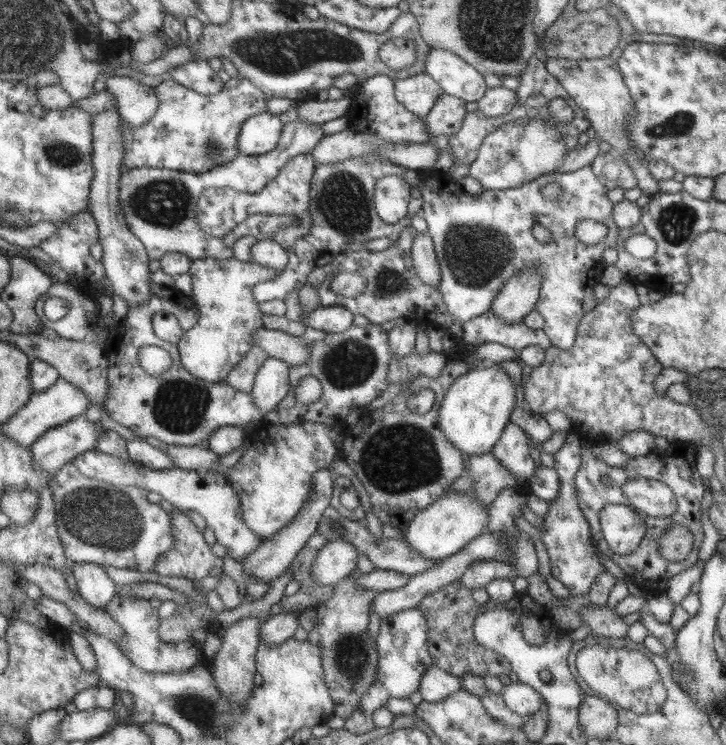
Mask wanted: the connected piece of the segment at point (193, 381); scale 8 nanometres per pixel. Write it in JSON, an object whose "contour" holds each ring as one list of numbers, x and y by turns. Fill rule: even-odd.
{"contour":[[150,282,150,300,136,306,128,306,126,318,114,324,116,327,115,338,110,338,112,350,108,350,110,362,107,380,109,381,110,396,105,400,105,412,116,422,126,426,138,438,154,436,167,445,200,445,202,440,223,426,242,427,247,424,257,426,265,420,264,415,252,398,251,392,242,392,232,388,226,382,213,383,195,377,184,368,177,344,168,343,155,336,152,326,152,316,156,312,173,314,186,332,198,320,200,311,191,296,186,296,184,301,158,291,156,285],[144,346,160,346,167,350,172,357,172,366,159,378,148,374,140,361,138,350]]}

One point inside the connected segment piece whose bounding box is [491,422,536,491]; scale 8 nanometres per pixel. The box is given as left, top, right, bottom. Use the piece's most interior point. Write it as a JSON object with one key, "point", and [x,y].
{"point":[513,451]}

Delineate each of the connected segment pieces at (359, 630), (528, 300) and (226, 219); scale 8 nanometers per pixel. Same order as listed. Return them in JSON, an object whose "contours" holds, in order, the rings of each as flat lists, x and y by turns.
{"contours":[[[356,569,346,578,342,578,334,586,334,594,322,606,317,607,317,627,320,633,319,646,322,648,322,666,325,673,325,682,330,692,330,697,334,702,334,714,345,720,356,711,361,704,363,697,368,694,371,687,374,686,378,677,378,647,377,639,372,639,368,633,368,622,372,614,370,608,372,600,378,594,374,590,360,590,356,584,356,577,362,574]],[[535,266,516,274,496,294,490,304,490,311,508,323,522,323,530,311,538,309,542,284,543,275]],[[311,153,295,156,288,161,280,174,262,188,258,193,244,193,231,188,206,188,199,197,197,205,197,224,202,232,212,237,221,238,239,226,248,216,253,214,294,216,298,219,298,226,280,228,274,236,274,241,280,243,284,249,293,249,300,238,305,238,311,228,309,205,311,202,310,189,316,168,314,156]]]}

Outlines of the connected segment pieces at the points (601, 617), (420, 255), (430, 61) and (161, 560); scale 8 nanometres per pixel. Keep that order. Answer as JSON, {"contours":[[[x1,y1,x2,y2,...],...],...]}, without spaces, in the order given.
{"contours":[[[590,604,584,606,580,611,580,618,583,624,589,625,595,636,622,638,627,636,628,628,630,628,630,625,624,622,623,616,607,605]],[[418,233,411,252,418,277,427,286,438,288,442,276,432,238,428,234]],[[430,47,426,56,426,73,442,87,444,93,467,103,478,102,488,90,485,76,450,50]],[[176,509,171,513,171,516,172,534,174,534,176,542,172,549,156,559,154,572,157,572,160,576,182,576,182,578,190,578,194,582,202,580,206,576,220,576,224,572,222,570,223,558,212,552,210,544,206,542,204,535,194,525,190,516,186,512]]]}

